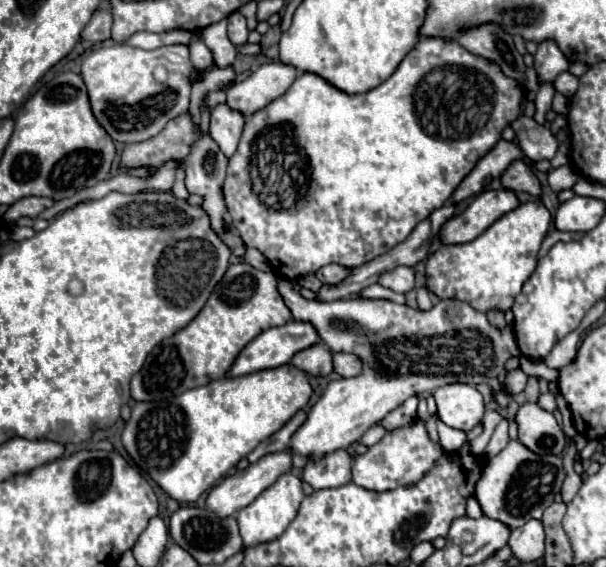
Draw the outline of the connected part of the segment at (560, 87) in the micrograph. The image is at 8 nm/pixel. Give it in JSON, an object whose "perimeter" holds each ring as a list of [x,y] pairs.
{"perimeter":[[[562,73],[558,75],[558,79],[554,81],[554,89],[558,93],[562,93],[566,99],[570,99],[574,95],[574,91],[578,89],[578,77],[570,75],[570,73]]]}

